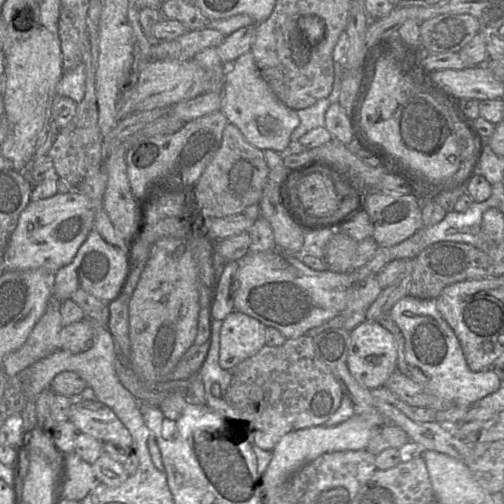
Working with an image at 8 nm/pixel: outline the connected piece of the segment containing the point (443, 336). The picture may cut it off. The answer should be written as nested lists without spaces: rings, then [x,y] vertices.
[[[404,296],[393,305],[390,315],[404,336],[405,375],[429,393],[466,406],[500,387],[501,381],[492,368],[474,372],[468,367],[458,338],[437,310],[436,299]]]

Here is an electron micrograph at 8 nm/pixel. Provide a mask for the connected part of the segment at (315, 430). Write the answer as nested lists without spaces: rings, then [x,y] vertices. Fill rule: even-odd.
[[[380,413],[353,414],[352,417],[336,426],[325,424],[291,431],[280,438],[272,450],[272,459],[261,477],[263,497],[288,480],[305,464],[328,452],[343,450],[366,450],[374,430],[389,421]]]

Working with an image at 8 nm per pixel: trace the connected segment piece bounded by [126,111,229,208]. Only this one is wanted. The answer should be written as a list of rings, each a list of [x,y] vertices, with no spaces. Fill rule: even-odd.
[[[221,112],[190,120],[173,134],[139,138],[126,154],[127,176],[140,208],[150,205],[164,193],[183,194],[196,185],[218,150],[229,121]]]

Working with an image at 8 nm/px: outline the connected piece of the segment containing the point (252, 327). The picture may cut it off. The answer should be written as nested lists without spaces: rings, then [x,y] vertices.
[[[232,311],[220,329],[219,365],[233,370],[248,357],[258,353],[266,341],[266,327],[242,312]]]

